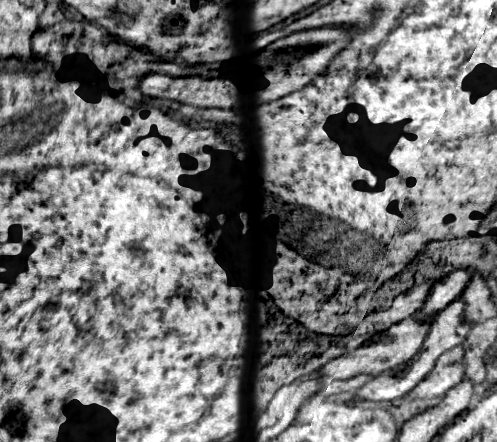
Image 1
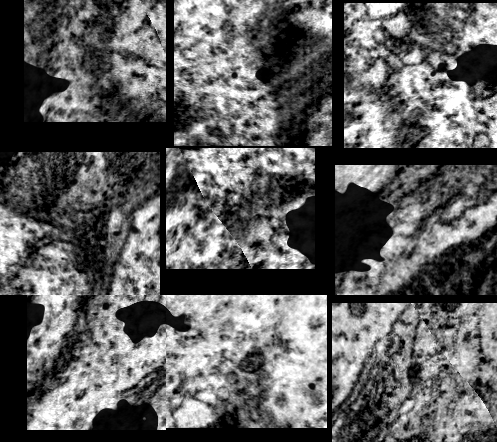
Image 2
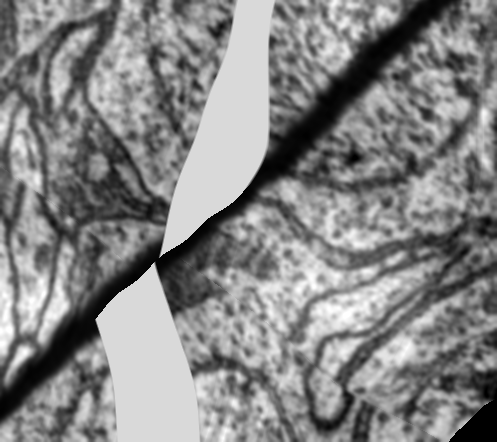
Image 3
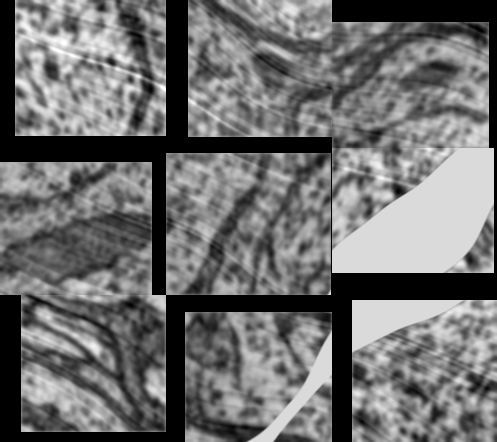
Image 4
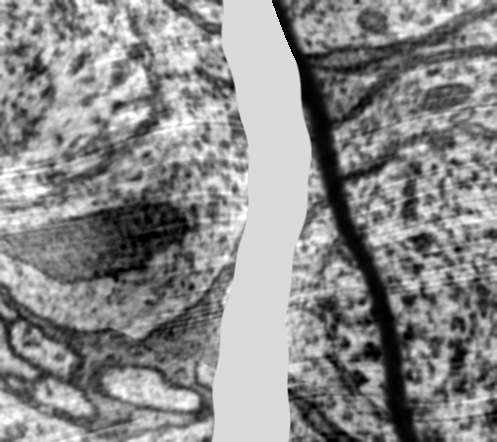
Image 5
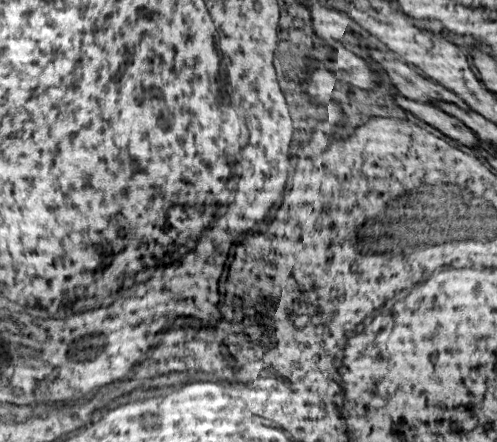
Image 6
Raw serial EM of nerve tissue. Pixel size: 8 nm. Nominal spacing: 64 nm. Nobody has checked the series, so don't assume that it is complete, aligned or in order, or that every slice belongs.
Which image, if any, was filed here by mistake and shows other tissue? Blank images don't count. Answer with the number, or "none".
2

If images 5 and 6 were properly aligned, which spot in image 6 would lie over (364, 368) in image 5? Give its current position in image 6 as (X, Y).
(193, 19)

